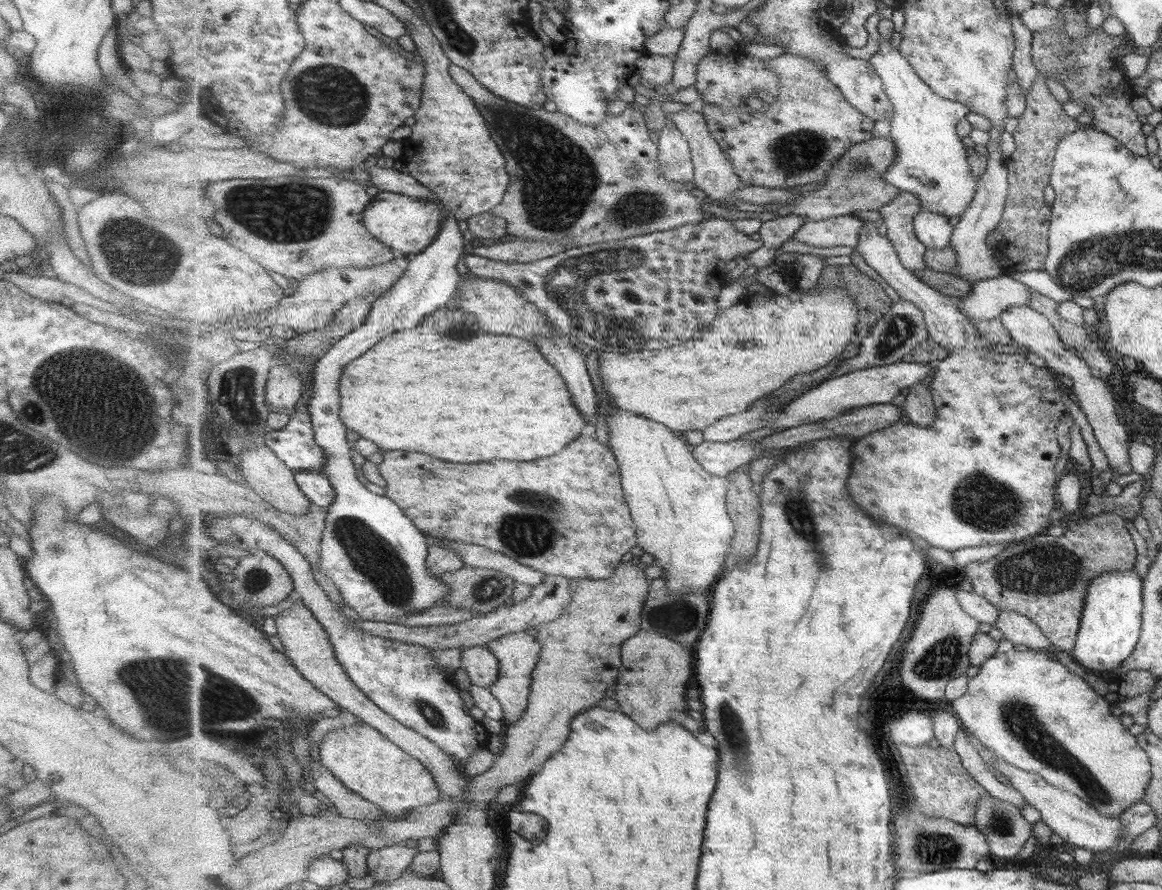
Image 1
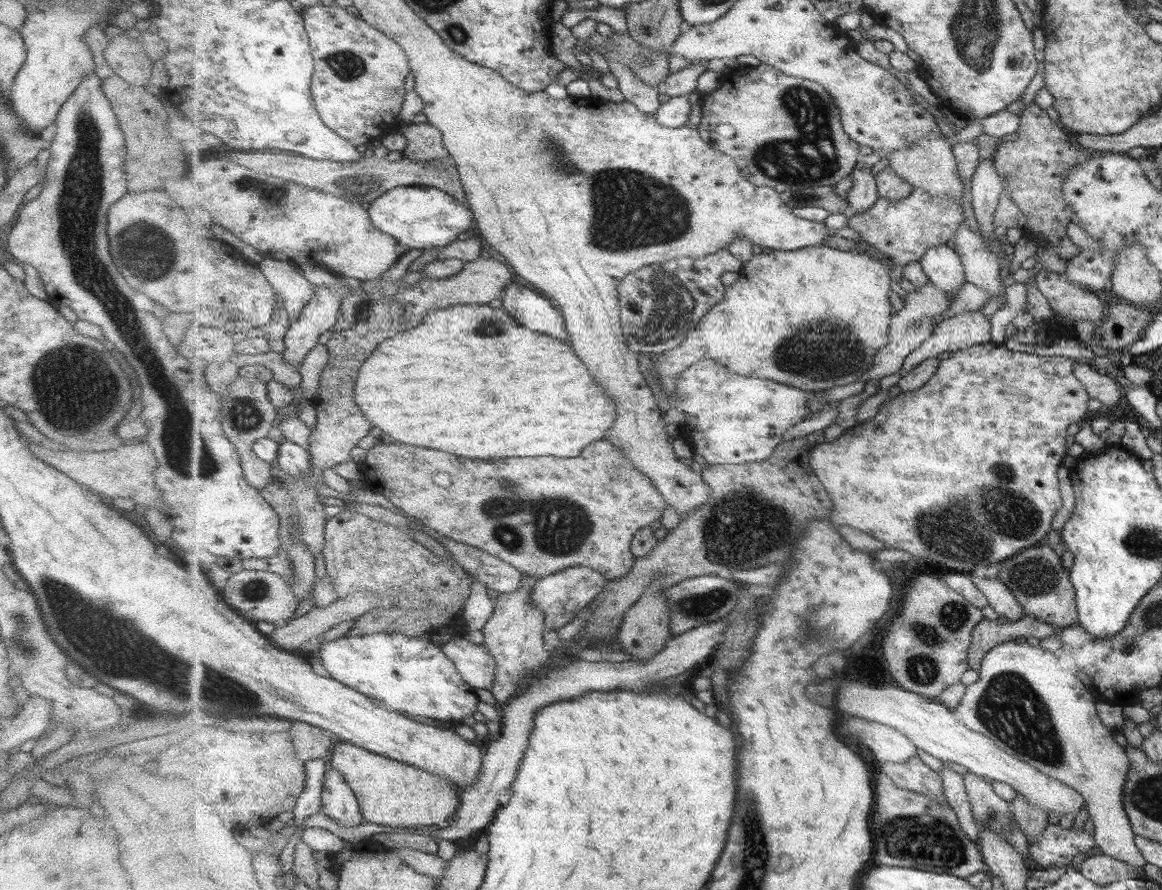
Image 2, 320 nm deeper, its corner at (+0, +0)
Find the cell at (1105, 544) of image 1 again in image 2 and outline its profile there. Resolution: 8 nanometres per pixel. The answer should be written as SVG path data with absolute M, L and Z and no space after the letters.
M1047 544L1020 549L1008 557L996 577L1011 591L1025 615L1034 616L1049 626L1062 630L1078 623L1074 590L1068 579L1068 571L1061 567L1061 559Z

